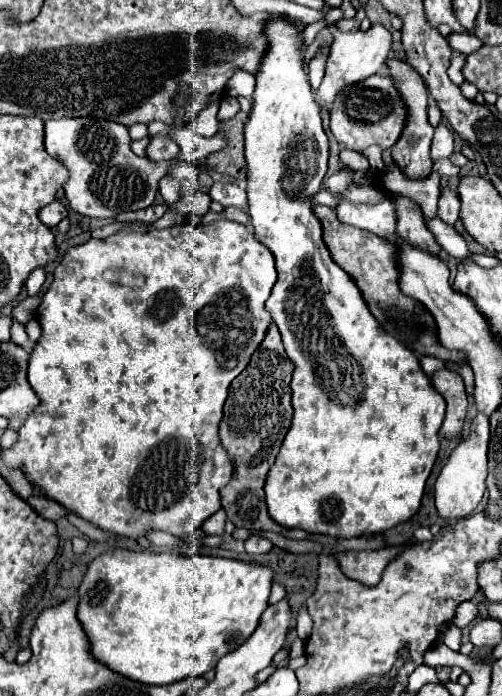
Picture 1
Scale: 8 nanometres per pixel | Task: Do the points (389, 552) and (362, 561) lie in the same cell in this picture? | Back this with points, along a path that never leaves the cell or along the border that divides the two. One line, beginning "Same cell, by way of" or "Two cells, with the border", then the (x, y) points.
Same cell, by way of (376, 559)

